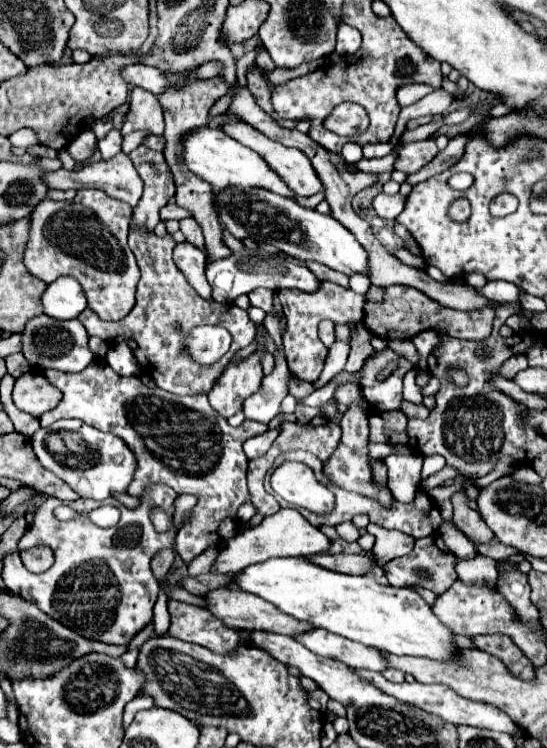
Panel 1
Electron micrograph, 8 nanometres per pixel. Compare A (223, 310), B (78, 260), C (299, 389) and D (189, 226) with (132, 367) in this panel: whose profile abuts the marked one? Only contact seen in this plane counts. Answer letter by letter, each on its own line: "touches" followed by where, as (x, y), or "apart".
A: touches (131, 350)
B: apart
C: apart
D: apart

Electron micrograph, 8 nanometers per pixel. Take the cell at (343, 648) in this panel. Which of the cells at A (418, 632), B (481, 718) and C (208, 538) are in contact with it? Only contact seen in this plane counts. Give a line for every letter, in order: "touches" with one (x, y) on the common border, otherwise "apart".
A: touches (347, 638)
B: touches (368, 669)
C: apart

